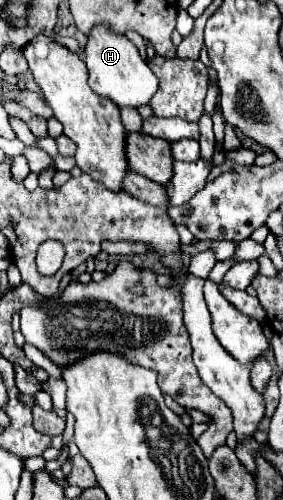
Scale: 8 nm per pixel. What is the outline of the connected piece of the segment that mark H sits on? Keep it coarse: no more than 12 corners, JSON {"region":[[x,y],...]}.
{"region":[[110,24],[88,32],[94,92],[116,106],[148,104],[158,78]]}

